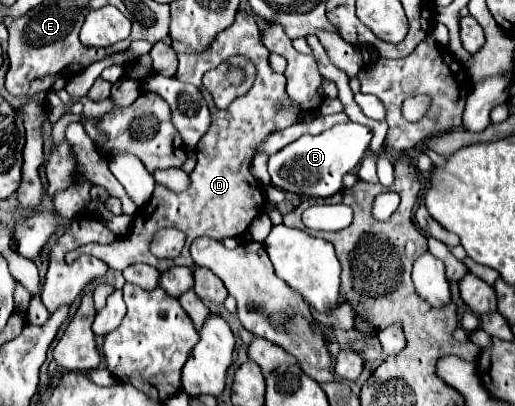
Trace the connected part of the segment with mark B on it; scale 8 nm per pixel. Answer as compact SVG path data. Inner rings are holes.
M357 122L337 124L317 136L305 134L291 146L279 150L279 154L269 156L271 184L299 196L329 198L343 188L343 176L359 166L359 162L365 156L365 150L369 148L371 138L373 138L371 128Z

